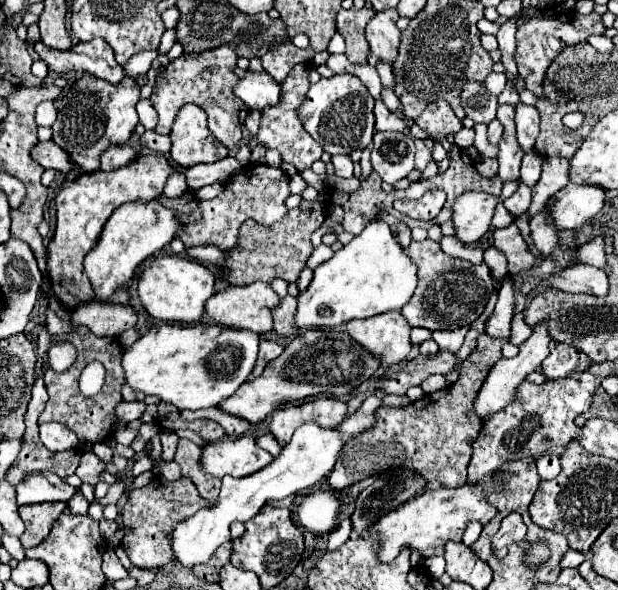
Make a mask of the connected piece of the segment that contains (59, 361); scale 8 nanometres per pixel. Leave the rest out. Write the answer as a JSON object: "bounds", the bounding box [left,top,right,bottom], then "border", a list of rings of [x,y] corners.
{"bounds":[49,343,77,371],"border":[[[55,343],[49,349],[49,365],[55,371],[65,371],[65,365],[73,365],[77,357],[77,351],[71,343]]]}

